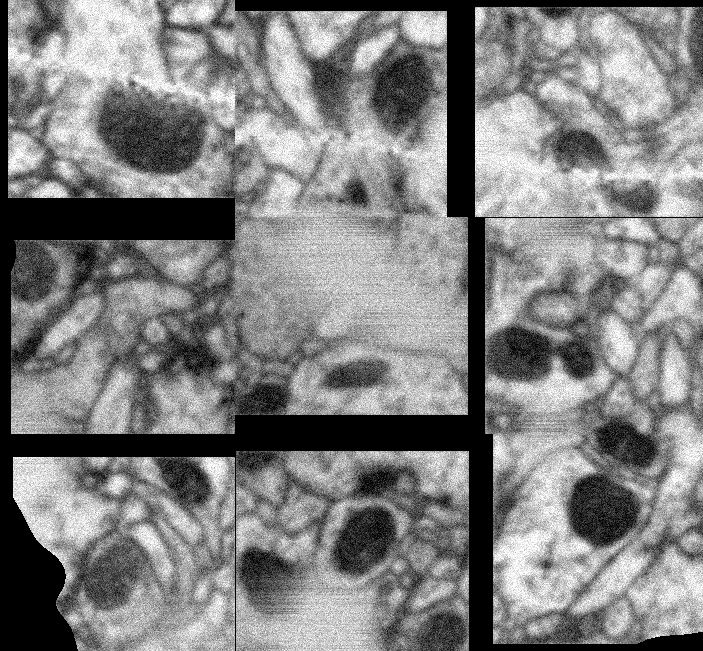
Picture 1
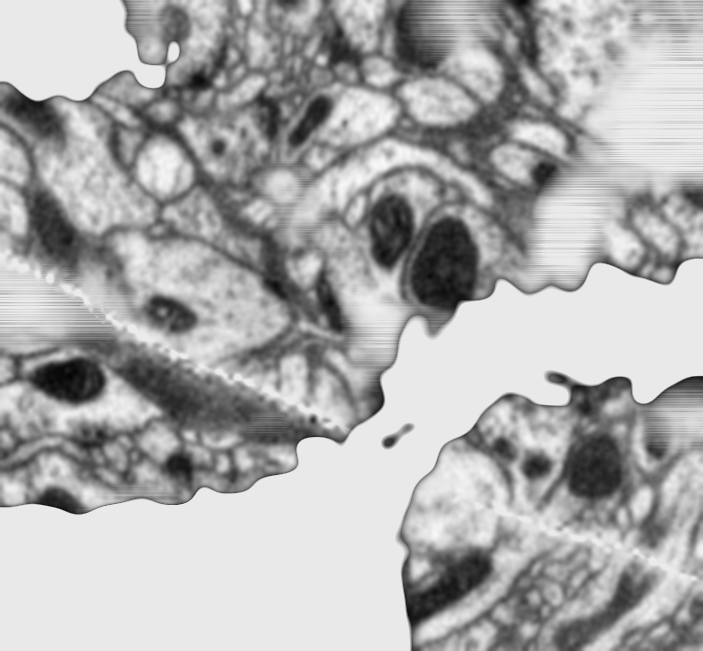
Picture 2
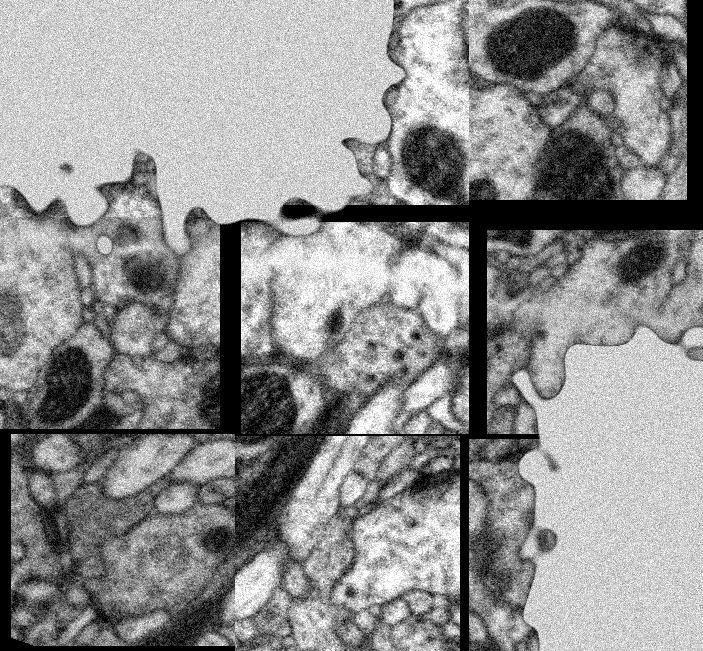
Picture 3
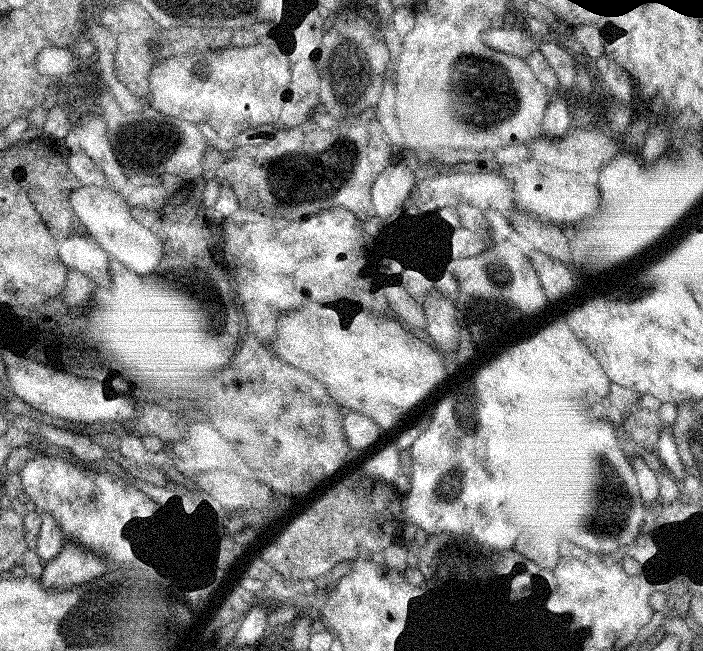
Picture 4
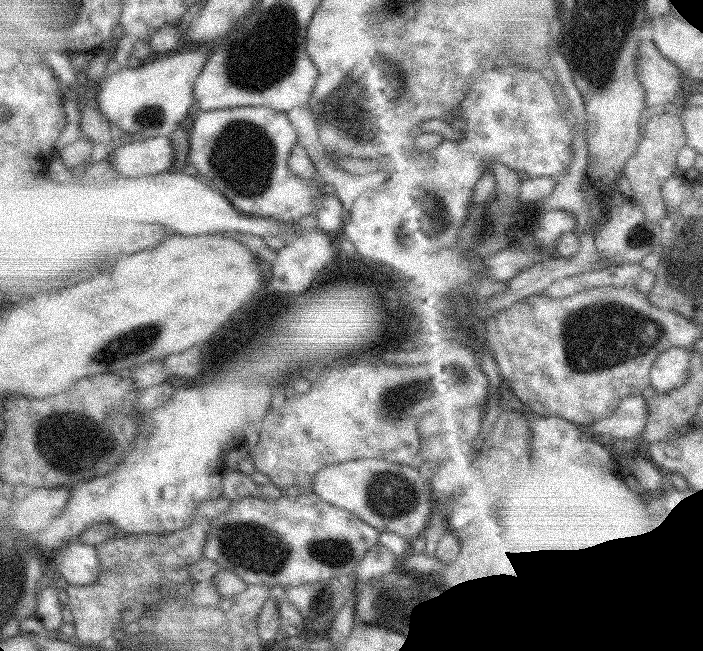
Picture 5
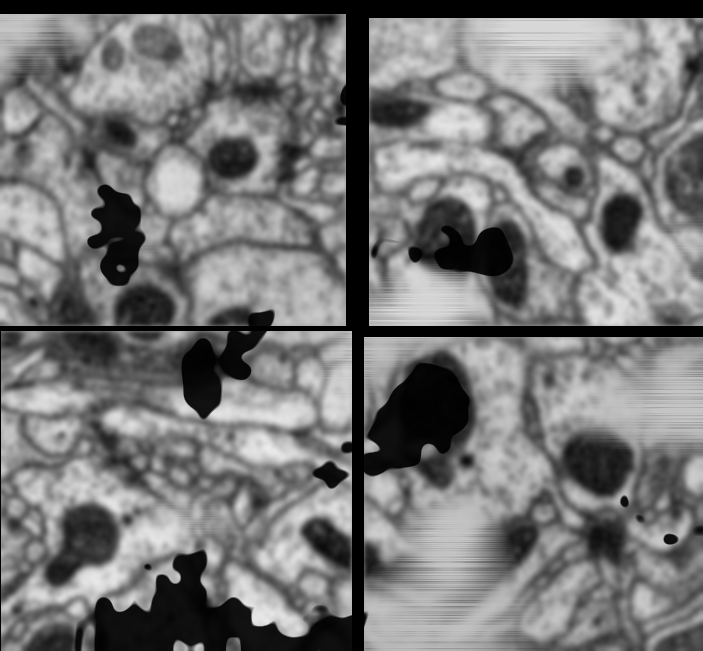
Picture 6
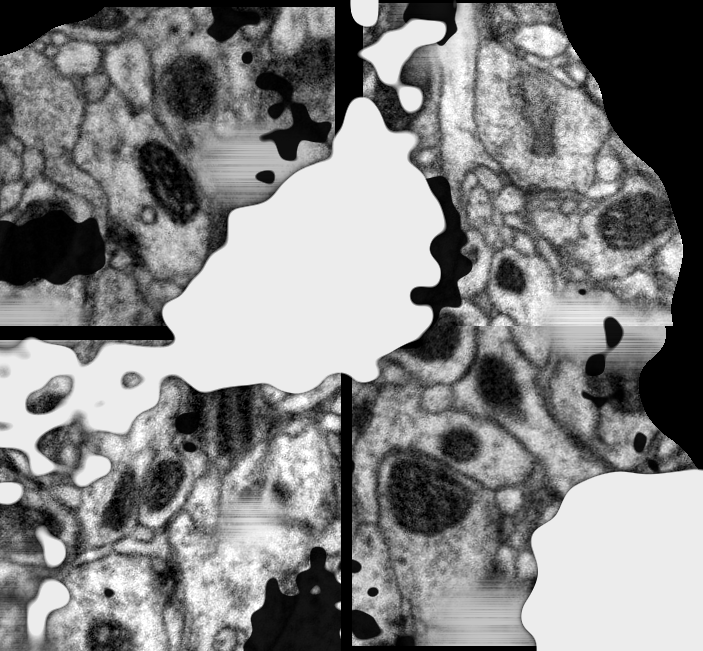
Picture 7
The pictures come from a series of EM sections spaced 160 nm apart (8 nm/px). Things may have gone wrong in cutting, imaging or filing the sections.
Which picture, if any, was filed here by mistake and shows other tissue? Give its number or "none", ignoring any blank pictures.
none

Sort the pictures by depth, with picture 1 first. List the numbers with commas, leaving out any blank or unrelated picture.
1, 4, 3, 6, 2, 7, 5

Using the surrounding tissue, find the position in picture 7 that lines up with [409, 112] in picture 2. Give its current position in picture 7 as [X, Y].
[558, 405]

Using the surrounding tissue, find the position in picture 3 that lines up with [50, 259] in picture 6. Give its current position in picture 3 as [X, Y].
[174, 460]

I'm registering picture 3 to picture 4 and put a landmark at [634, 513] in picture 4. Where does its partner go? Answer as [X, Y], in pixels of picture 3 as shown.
[551, 18]

